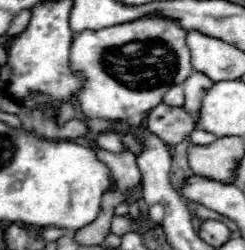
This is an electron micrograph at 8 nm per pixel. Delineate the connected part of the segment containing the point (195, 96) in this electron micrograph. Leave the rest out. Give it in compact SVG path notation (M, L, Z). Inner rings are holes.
M192 72L188 76L188 80L182 84L184 88L184 96L186 96L186 102L184 102L184 108L194 116L198 118L198 110L200 110L200 102L202 102L202 96L212 88L212 80L208 76L204 76L202 72Z

